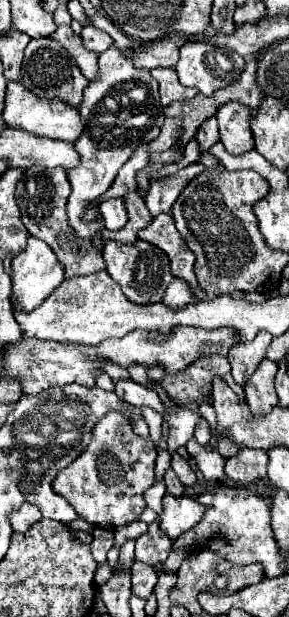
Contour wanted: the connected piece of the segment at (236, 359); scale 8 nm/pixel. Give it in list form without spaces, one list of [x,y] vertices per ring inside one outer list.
[[[258,332],[258,336],[252,342],[234,344],[234,348],[230,348],[228,358],[232,364],[232,376],[240,386],[246,382],[246,378],[256,370],[260,360],[266,356],[266,348],[270,342],[272,342],[270,332]]]

